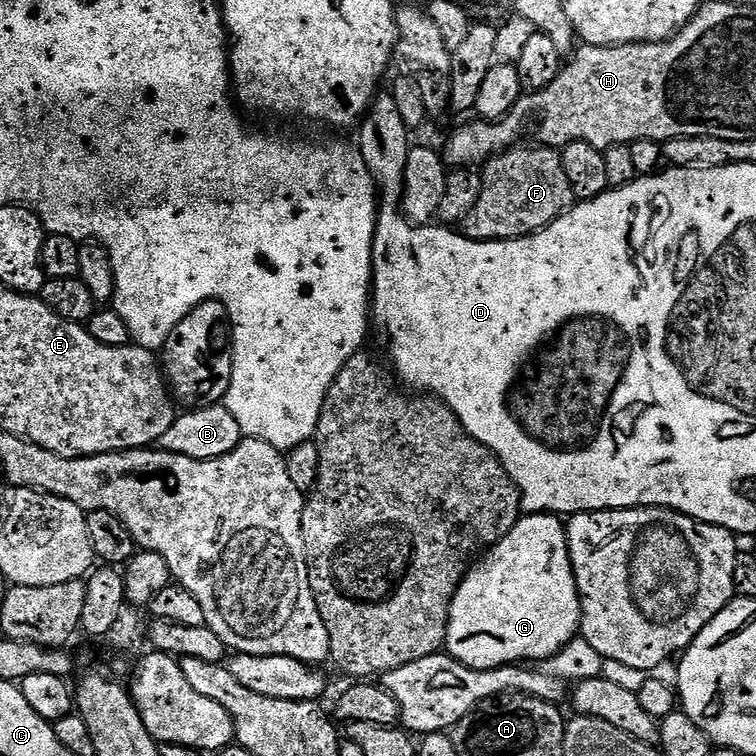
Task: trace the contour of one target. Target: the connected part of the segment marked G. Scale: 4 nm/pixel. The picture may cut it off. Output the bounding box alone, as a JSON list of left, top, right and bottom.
[444,512,580,672]

